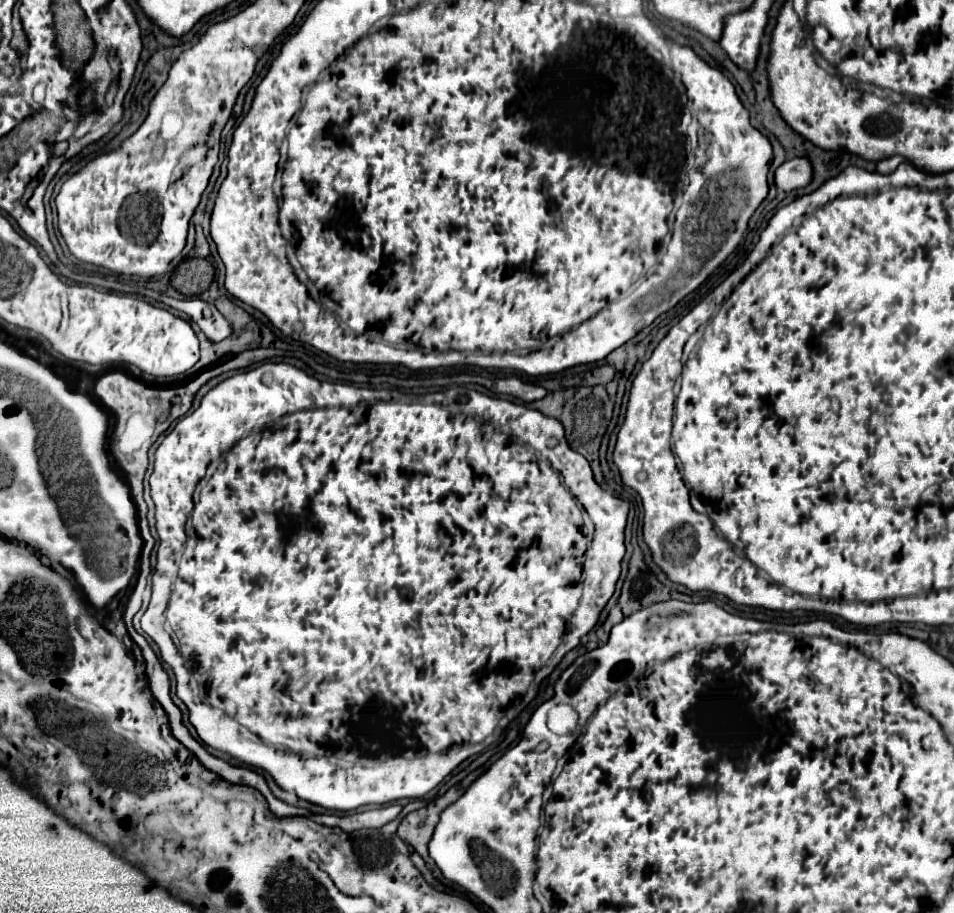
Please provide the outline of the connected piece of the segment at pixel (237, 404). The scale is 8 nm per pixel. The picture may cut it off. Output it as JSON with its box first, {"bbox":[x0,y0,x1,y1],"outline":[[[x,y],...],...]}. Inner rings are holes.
{"bbox":[142,363,630,815],"outline":[[[264,363],[264,365],[260,365],[260,367],[256,367],[256,369],[254,369],[254,371],[246,371],[246,373],[236,373],[236,375],[234,375],[234,377],[228,377],[228,379],[226,379],[226,381],[222,381],[222,383],[220,383],[220,385],[216,385],[216,387],[214,387],[214,389],[212,389],[212,391],[208,391],[208,393],[206,393],[206,395],[204,395],[204,399],[202,399],[202,401],[200,401],[200,407],[198,407],[198,409],[196,409],[196,411],[194,411],[194,413],[190,413],[190,415],[186,415],[186,419],[182,419],[182,421],[178,421],[178,423],[176,423],[176,427],[174,427],[174,429],[172,429],[172,431],[170,431],[170,433],[168,433],[168,435],[166,435],[166,437],[164,437],[164,441],[162,441],[162,443],[160,443],[160,445],[158,445],[158,449],[156,449],[156,461],[154,461],[154,471],[152,471],[152,475],[150,475],[150,489],[152,489],[152,491],[150,491],[150,495],[152,495],[152,501],[154,501],[154,505],[156,505],[156,531],[158,531],[158,539],[160,539],[160,547],[158,547],[158,563],[156,563],[156,573],[154,573],[154,575],[152,575],[152,601],[150,601],[150,607],[148,607],[148,611],[146,611],[146,613],[144,613],[144,615],[142,615],[142,629],[144,629],[144,633],[148,633],[148,635],[150,635],[150,637],[152,637],[152,639],[154,639],[154,643],[156,643],[156,645],[158,645],[158,647],[160,647],[160,655],[162,655],[162,659],[164,659],[164,661],[166,661],[166,663],[168,663],[168,665],[170,665],[170,667],[172,667],[172,671],[174,671],[174,675],[176,675],[176,695],[178,695],[178,697],[180,697],[180,699],[182,699],[182,701],[184,701],[184,703],[186,703],[186,707],[188,707],[188,711],[190,711],[190,723],[192,723],[192,725],[194,725],[194,729],[196,729],[196,733],[198,733],[198,737],[200,737],[200,739],[202,739],[202,741],[204,741],[204,743],[206,743],[206,745],[210,745],[210,747],[212,747],[212,749],[218,749],[218,751],[224,751],[224,753],[228,753],[228,755],[232,755],[232,757],[236,757],[236,759],[240,759],[240,761],[242,761],[242,763],[246,763],[246,765],[252,765],[252,767],[260,767],[260,769],[266,769],[266,771],[268,771],[268,773],[270,773],[270,775],[272,775],[272,777],[274,777],[274,781],[276,781],[276,783],[278,783],[278,787],[282,787],[282,789],[284,789],[284,791],[290,791],[290,793],[296,793],[296,795],[298,795],[298,797],[300,797],[300,799],[304,799],[304,801],[310,801],[310,803],[314,803],[314,805],[320,805],[320,807],[326,807],[326,809],[334,809],[334,811],[349,811],[349,815],[354,815],[354,813],[364,813],[364,811],[372,811],[372,809],[380,809],[380,807],[386,807],[386,805],[400,805],[400,804],[399,804],[399,802],[398,802],[398,801],[399,801],[399,800],[398,800],[398,799],[416,799],[416,797],[422,797],[422,795],[426,795],[426,793],[428,793],[428,791],[432,791],[432,789],[434,789],[434,787],[436,787],[436,785],[438,785],[438,783],[440,783],[440,781],[443,781],[443,780],[444,780],[444,779],[445,779],[445,778],[446,778],[446,777],[447,777],[447,776],[448,776],[448,775],[449,775],[449,774],[450,774],[450,773],[451,773],[451,772],[452,772],[452,771],[453,771],[453,770],[454,770],[454,769],[455,769],[455,768],[456,768],[456,767],[458,767],[458,765],[460,765],[460,763],[462,763],[462,761],[464,761],[464,760],[466,760],[466,759],[467,759],[467,758],[468,758],[468,757],[471,757],[471,756],[474,756],[474,755],[478,755],[478,754],[480,754],[480,753],[482,753],[482,752],[483,752],[483,751],[484,751],[484,750],[485,750],[485,749],[487,749],[487,748],[488,748],[488,747],[489,747],[489,746],[490,746],[490,745],[492,745],[492,744],[493,744],[493,743],[494,743],[494,742],[495,742],[495,741],[498,741],[498,740],[499,740],[499,739],[500,739],[500,737],[501,737],[501,736],[500,736],[500,735],[502,735],[502,734],[504,734],[504,733],[505,733],[505,731],[506,731],[506,730],[507,730],[507,727],[508,727],[508,725],[509,725],[509,723],[511,723],[511,722],[512,722],[512,721],[513,721],[513,720],[514,720],[514,719],[515,719],[515,718],[516,718],[516,717],[517,717],[517,716],[518,716],[518,715],[519,715],[519,714],[520,714],[520,713],[521,713],[521,712],[522,712],[522,710],[524,710],[524,709],[525,709],[525,708],[526,708],[526,707],[527,707],[527,706],[528,706],[528,705],[529,705],[529,704],[530,704],[530,702],[531,702],[531,701],[532,701],[532,700],[533,700],[533,699],[534,699],[534,698],[535,698],[535,697],[536,697],[536,694],[537,694],[537,692],[538,692],[538,689],[539,689],[539,685],[540,685],[540,683],[541,683],[541,682],[542,682],[542,681],[543,681],[543,680],[544,680],[544,679],[545,679],[545,678],[547,678],[547,677],[548,677],[548,676],[549,676],[549,675],[550,675],[550,674],[551,674],[551,673],[552,673],[552,671],[553,671],[553,670],[554,670],[554,669],[555,669],[555,667],[556,667],[556,666],[557,666],[557,665],[558,665],[558,664],[559,664],[559,663],[560,663],[560,661],[561,661],[561,660],[562,660],[562,659],[563,659],[563,657],[564,657],[564,656],[565,656],[565,655],[566,655],[566,654],[567,654],[567,653],[568,653],[568,651],[570,651],[570,649],[574,649],[574,647],[576,647],[576,645],[578,645],[578,643],[580,643],[580,637],[582,637],[582,635],[586,635],[586,633],[588,633],[588,631],[590,631],[590,629],[592,629],[592,627],[594,627],[594,625],[596,625],[596,621],[598,621],[598,617],[600,617],[600,611],[602,611],[602,609],[604,609],[604,607],[606,607],[606,603],[608,603],[608,599],[610,599],[610,597],[612,597],[612,593],[614,593],[614,587],[616,587],[616,581],[618,581],[618,577],[620,577],[620,571],[622,571],[622,567],[620,567],[620,563],[622,563],[622,557],[624,557],[624,527],[626,527],[626,525],[627,525],[627,518],[628,518],[628,514],[629,514],[629,509],[630,509],[630,502],[629,502],[629,501],[628,501],[628,500],[626,500],[626,499],[624,499],[624,498],[622,498],[622,497],[614,497],[614,495],[610,495],[610,493],[608,493],[608,491],[604,491],[604,489],[602,489],[602,487],[600,487],[600,485],[598,485],[598,483],[596,483],[596,481],[594,481],[594,477],[592,477],[592,469],[590,469],[590,465],[588,465],[588,461],[586,461],[586,459],[584,459],[584,457],[582,457],[582,455],[580,455],[580,453],[578,453],[578,451],[572,451],[572,449],[570,449],[570,447],[568,447],[568,441],[566,441],[566,437],[564,437],[564,427],[562,427],[562,423],[560,423],[560,421],[556,421],[556,419],[552,419],[552,417],[546,417],[546,415],[542,415],[542,413],[540,413],[540,411],[534,411],[534,409],[530,409],[530,407],[526,407],[526,405],[518,405],[518,403],[512,403],[512,401],[506,401],[506,399],[494,399],[494,397],[488,397],[488,395],[482,395],[482,393],[478,393],[478,391],[468,391],[468,389],[462,389],[462,386],[456,386],[456,385],[452,385],[452,387],[448,387],[448,388],[445,388],[445,389],[443,389],[443,390],[441,390],[441,391],[439,391],[439,392],[436,392],[436,393],[431,393],[431,394],[426,394],[426,395],[414,395],[414,394],[409,394],[409,393],[405,393],[405,392],[401,392],[401,391],[400,391],[400,390],[398,390],[398,389],[388,389],[388,388],[380,388],[380,387],[374,387],[374,388],[379,388],[379,389],[373,389],[373,388],[372,388],[372,387],[371,387],[371,386],[358,386],[358,387],[356,387],[356,385],[355,385],[355,384],[352,384],[352,383],[344,383],[344,382],[338,382],[338,381],[332,381],[332,380],[324,380],[324,381],[322,381],[322,380],[319,380],[319,379],[317,379],[317,378],[316,378],[316,377],[314,377],[314,376],[310,376],[310,375],[306,375],[306,373],[304,373],[304,371],[300,371],[300,369],[296,369],[296,367],[292,367],[292,365],[286,365],[286,363]],[[212,461],[220,461],[220,463],[218,463],[218,467],[216,467],[216,471],[214,471],[214,473],[212,473],[212,477],[210,477],[210,479],[208,479],[208,483],[206,483],[206,485],[204,485],[204,487],[202,487],[202,493],[200,493],[200,497],[198,497],[198,503],[196,503],[196,505],[194,505],[194,499],[192,499],[192,495],[194,495],[194,491],[196,491],[196,485],[198,485],[198,483],[200,483],[200,479],[202,479],[202,477],[204,477],[204,475],[206,475],[206,469],[208,469],[208,465],[210,465],[210,463],[212,463]],[[588,519],[590,519],[590,521],[592,521],[592,527],[594,527],[594,529],[592,529],[592,535],[590,535],[590,547],[588,547],[588,535],[586,535],[586,533],[590,533],[590,531],[588,531]],[[172,603],[188,603],[188,605],[198,605],[198,607],[194,607],[194,609],[190,609],[190,607],[186,607],[186,609],[176,609],[176,607],[174,607],[174,609],[172,609]],[[336,751],[338,751],[338,757],[342,757],[342,759],[344,759],[344,761],[348,761],[348,763],[350,763],[350,765],[348,765],[348,767],[336,767],[336,765],[332,765],[332,763],[330,763],[330,757],[332,757],[332,755],[336,755]]]}

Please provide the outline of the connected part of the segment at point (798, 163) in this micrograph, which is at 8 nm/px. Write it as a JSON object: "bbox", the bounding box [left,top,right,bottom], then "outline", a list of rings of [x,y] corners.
{"bbox":[774,157,812,191],"outline":[[[796,157],[782,163],[774,173],[774,183],[782,191],[802,189],[810,183],[810,179],[812,179],[812,167],[810,161],[804,157]]]}

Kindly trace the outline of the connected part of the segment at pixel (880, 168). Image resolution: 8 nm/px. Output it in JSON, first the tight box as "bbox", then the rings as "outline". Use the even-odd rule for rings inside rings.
{"bbox":[876,155,904,175],"outline":[[[894,155],[894,157],[888,157],[888,159],[878,161],[878,163],[876,163],[876,171],[888,175],[888,173],[892,173],[900,163],[904,163],[904,159],[902,159],[900,155]]]}

